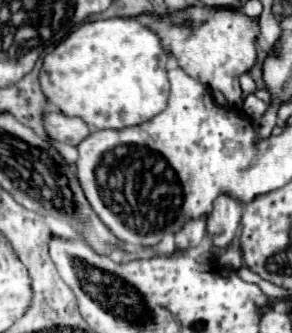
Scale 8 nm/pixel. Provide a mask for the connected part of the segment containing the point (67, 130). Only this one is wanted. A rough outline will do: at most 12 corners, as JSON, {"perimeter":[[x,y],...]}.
{"perimeter":[[60,110],[44,114],[52,140],[78,146],[90,134],[80,118]]}

